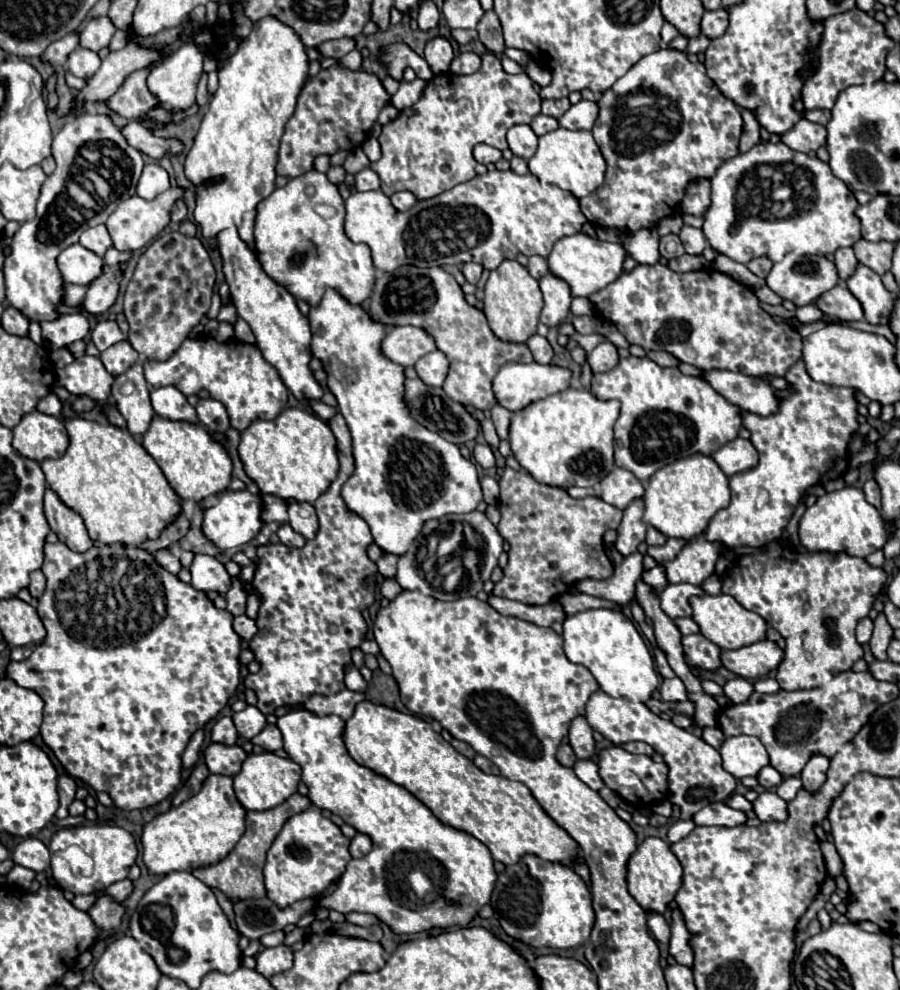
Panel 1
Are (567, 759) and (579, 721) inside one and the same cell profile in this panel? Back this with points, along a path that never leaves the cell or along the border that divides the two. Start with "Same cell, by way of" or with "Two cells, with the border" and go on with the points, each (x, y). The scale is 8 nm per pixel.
Two cells, with the border (566, 740), (571, 744), (571, 747), (573, 748), (573, 751), (575, 752), (575, 755), (578, 758)

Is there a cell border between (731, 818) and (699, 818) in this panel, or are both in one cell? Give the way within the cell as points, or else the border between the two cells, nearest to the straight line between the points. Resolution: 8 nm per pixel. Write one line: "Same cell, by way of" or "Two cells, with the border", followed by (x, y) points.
Same cell, by way of (715, 821)

